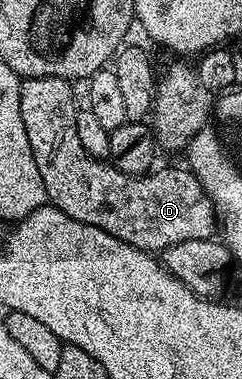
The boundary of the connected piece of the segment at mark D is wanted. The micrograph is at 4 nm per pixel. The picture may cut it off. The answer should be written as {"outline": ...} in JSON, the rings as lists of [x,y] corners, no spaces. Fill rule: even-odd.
{"outline":[[[52,76],[24,79],[18,85],[19,123],[25,126],[25,134],[33,150],[33,162],[37,162],[37,170],[41,170],[41,182],[45,182],[48,201],[69,214],[69,218],[97,226],[97,230],[105,230],[105,234],[113,234],[113,238],[121,238],[121,242],[142,252],[161,254],[169,246],[177,246],[177,242],[189,242],[193,238],[212,239],[217,232],[215,203],[198,178],[191,173],[190,167],[159,166],[145,176],[130,176],[121,170],[105,166],[104,161],[90,156],[85,146],[81,146],[81,138],[77,138],[77,105],[75,92],[71,88],[74,88],[72,81]]]}

